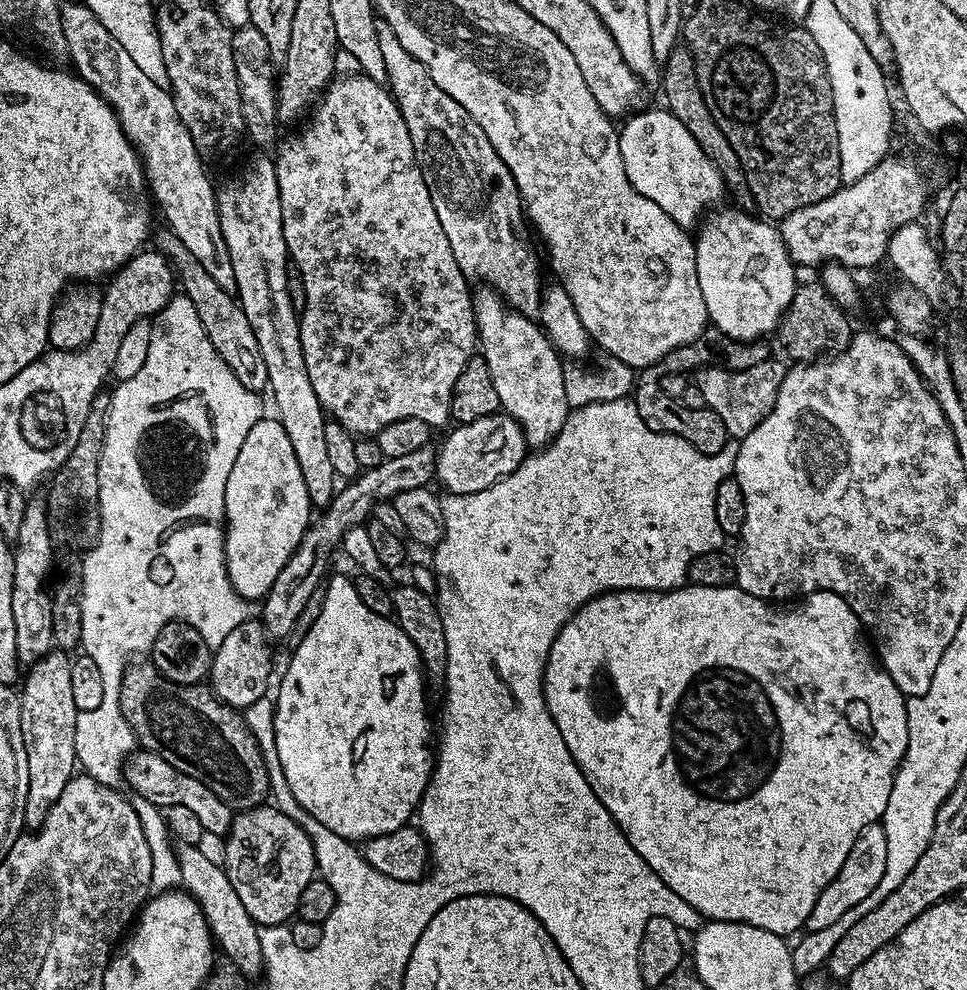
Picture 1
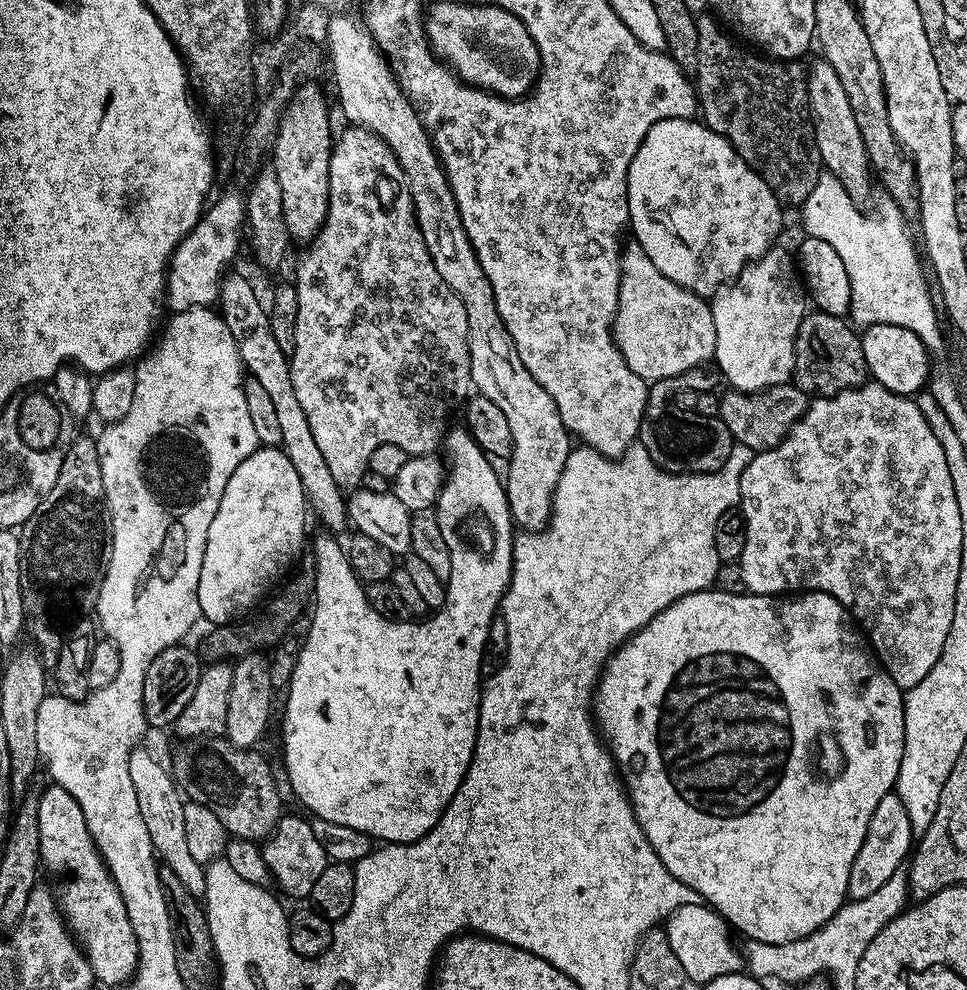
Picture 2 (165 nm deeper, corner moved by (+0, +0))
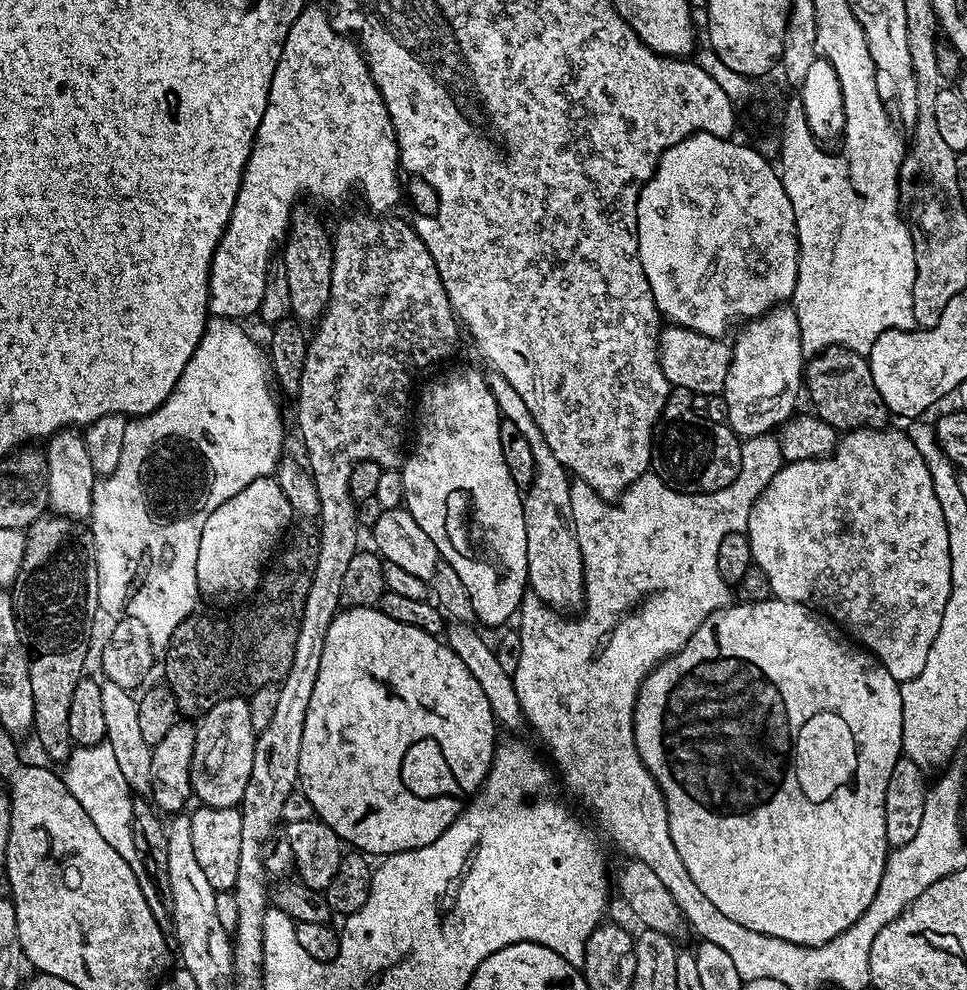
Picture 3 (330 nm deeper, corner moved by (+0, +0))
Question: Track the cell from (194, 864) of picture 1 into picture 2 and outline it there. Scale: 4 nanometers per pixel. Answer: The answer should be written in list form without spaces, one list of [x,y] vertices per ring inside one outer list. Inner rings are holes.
[[[137,746],[130,754],[130,780],[134,782],[134,794],[138,794],[138,810],[142,810],[142,822],[146,822],[152,851],[156,853],[159,863],[169,868],[174,878],[178,878],[178,882],[182,882],[182,886],[190,890],[190,894],[203,897],[208,886],[206,868],[198,862],[198,858],[194,858],[194,854],[189,853],[186,843],[185,801],[171,771],[165,765],[163,768],[144,746]]]

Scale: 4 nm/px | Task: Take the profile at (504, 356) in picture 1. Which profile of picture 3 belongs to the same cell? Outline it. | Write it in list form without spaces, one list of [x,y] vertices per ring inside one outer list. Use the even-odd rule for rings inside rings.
[[[495,374],[489,375],[488,386],[492,389],[494,398],[500,407],[500,414],[503,419],[514,422],[518,430],[522,430],[522,438],[530,442],[530,454],[534,458],[534,478],[532,485],[523,493],[524,501],[524,521],[526,522],[526,562],[528,563],[528,588],[531,595],[537,596],[544,604],[549,604],[555,612],[561,614],[576,614],[584,607],[584,563],[582,562],[582,550],[578,542],[578,534],[574,526],[574,514],[570,506],[570,490],[572,480],[567,468],[554,458],[554,450],[546,446],[546,438],[542,438],[542,430],[534,422],[534,418],[528,410],[526,404],[522,402],[518,392],[514,390],[506,378]]]

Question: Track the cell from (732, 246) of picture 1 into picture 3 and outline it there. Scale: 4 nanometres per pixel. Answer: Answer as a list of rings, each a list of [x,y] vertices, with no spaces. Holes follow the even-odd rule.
[[[777,306],[743,325],[732,344],[730,374],[726,374],[723,394],[729,418],[727,425],[741,438],[760,438],[787,423],[797,411],[796,399],[802,396],[802,377],[806,357],[802,350],[798,318],[791,306]]]

